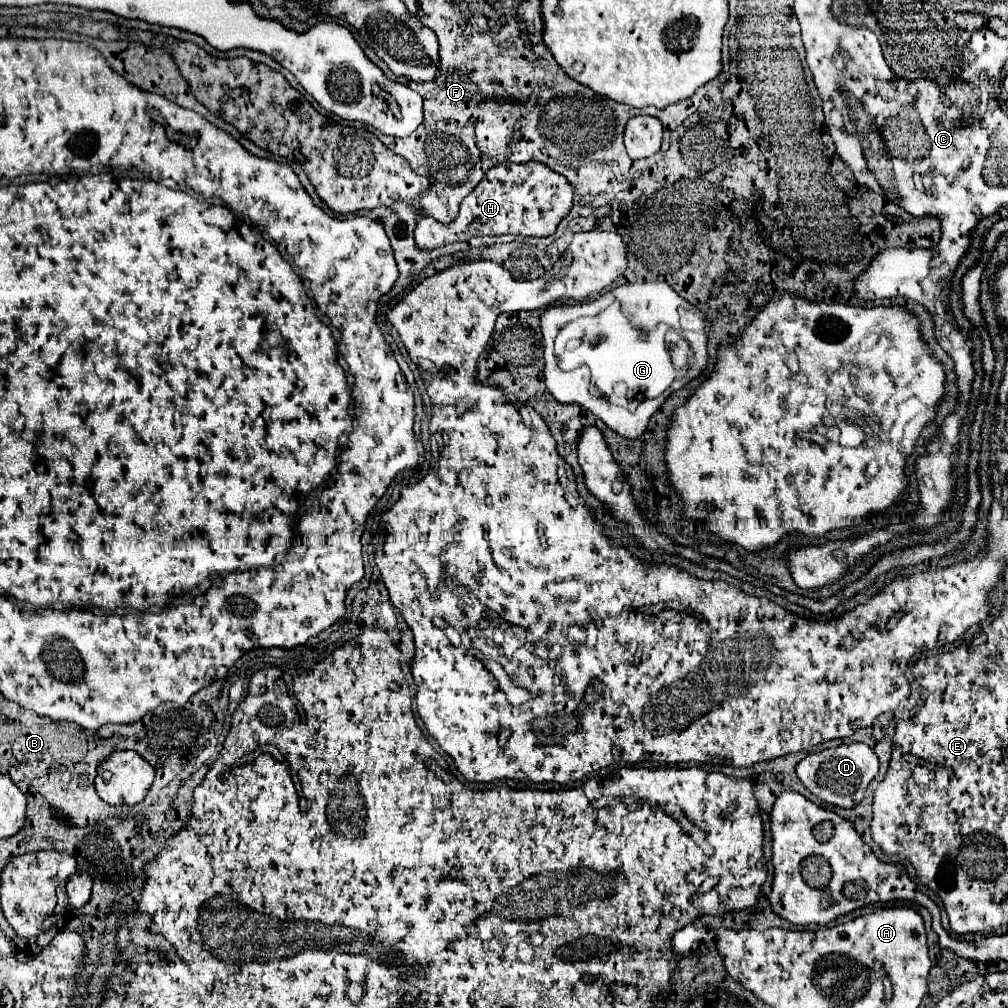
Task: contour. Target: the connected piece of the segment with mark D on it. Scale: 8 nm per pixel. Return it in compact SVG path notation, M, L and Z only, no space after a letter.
M864 743L838 745L834 749L810 753L796 765L796 775L810 793L814 793L824 803L844 807L844 809L856 807L862 801L866 787L876 777L876 773L878 773L878 757Z

